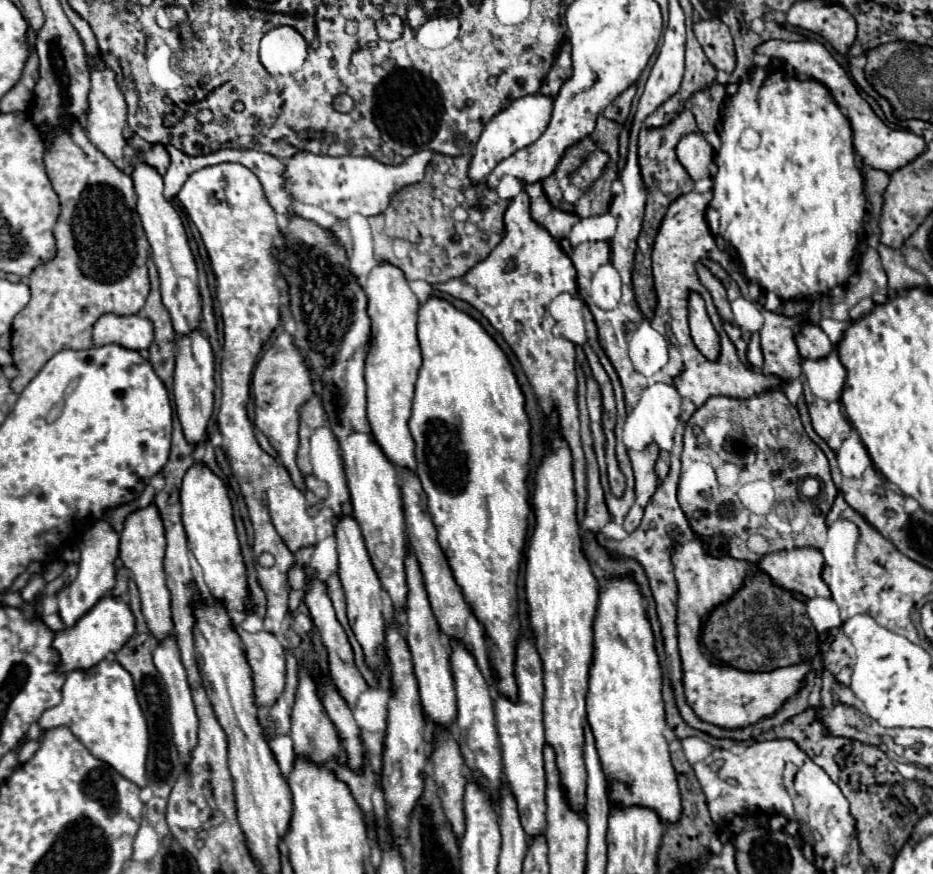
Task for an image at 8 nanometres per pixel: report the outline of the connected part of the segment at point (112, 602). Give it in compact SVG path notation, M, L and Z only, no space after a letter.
M107 594L85 616L81 616L75 626L55 632L51 646L53 650L59 652L57 672L67 674L73 670L89 670L101 660L105 660L107 654L119 652L133 634L135 634L135 618L129 606L121 598Z

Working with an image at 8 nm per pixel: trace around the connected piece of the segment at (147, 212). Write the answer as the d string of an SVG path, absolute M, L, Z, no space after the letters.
M133 160L133 162L135 162L135 170L131 178L135 182L135 192L137 192L137 212L141 216L147 240L151 244L151 256L159 270L163 306L171 316L175 334L185 336L191 330L201 326L201 294L199 294L197 266L195 266L191 248L187 244L181 218L163 196L163 178L157 174L155 168L147 166L145 162L139 162L139 160Z

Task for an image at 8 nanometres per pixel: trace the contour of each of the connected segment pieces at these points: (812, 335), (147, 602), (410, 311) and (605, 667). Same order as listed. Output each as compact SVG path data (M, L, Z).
M809 322L801 324L799 332L795 334L795 342L801 356L811 358L811 360L819 360L821 356L827 356L833 350L829 336L819 326L809 324Z
M149 504L147 508L129 514L125 520L125 528L121 532L119 558L123 560L123 566L127 570L131 570L135 576L137 588L141 592L143 616L155 638L165 636L165 632L173 632L171 610L169 610L169 590L165 588L163 554L165 554L165 536L163 536L163 528L161 528L161 518L157 516L157 508L153 508L153 504Z
M379 264L371 270L365 284L367 314L371 318L371 346L365 360L367 382L367 420L383 454L391 464L403 470L415 470L415 444L407 428L411 400L421 368L421 350L417 342L417 296L411 292L403 272L391 264Z
M631 578L607 580L607 590L599 592L593 632L595 652L589 670L587 720L609 784L609 800L621 806L649 808L657 812L663 824L675 824L681 820L683 808L665 738L661 668L643 598Z

